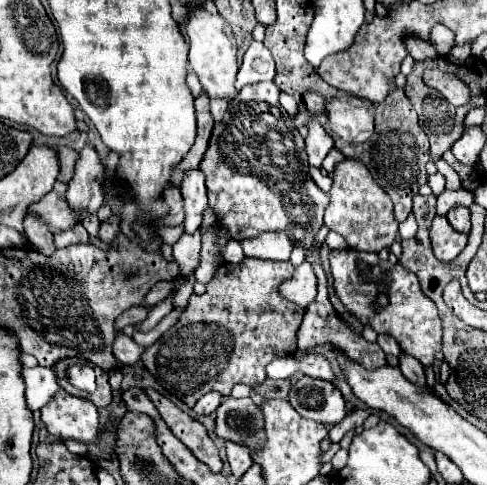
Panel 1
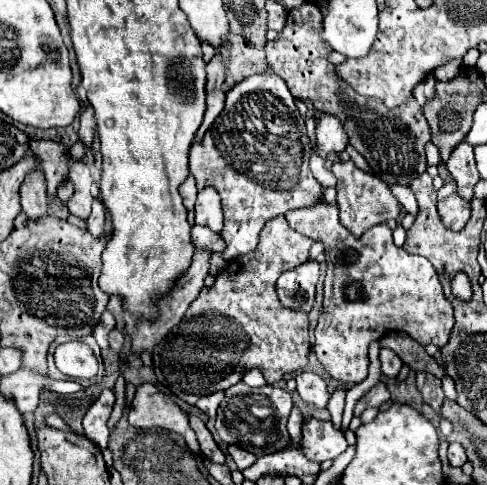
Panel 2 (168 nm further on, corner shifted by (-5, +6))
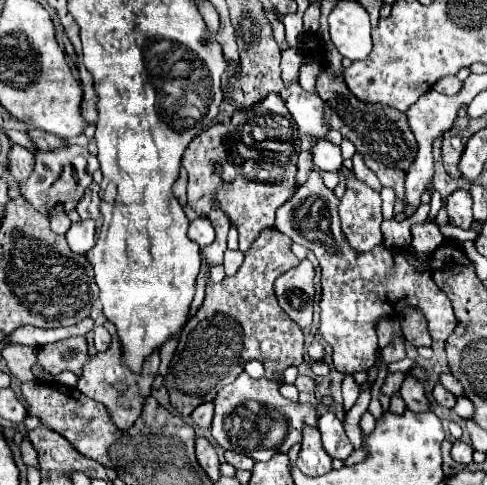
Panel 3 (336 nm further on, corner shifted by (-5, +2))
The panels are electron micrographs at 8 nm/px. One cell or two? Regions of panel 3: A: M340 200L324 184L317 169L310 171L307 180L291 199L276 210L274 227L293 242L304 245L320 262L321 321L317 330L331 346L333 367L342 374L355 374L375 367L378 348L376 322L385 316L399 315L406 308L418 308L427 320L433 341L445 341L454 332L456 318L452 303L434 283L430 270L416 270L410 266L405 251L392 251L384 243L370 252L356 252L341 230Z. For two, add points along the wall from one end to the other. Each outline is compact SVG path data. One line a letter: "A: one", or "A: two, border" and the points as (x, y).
A: one

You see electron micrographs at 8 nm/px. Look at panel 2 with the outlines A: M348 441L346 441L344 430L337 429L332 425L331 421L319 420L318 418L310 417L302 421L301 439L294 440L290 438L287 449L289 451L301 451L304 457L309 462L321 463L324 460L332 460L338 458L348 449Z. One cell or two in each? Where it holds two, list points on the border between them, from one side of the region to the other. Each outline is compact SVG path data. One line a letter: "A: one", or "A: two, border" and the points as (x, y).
A: one

